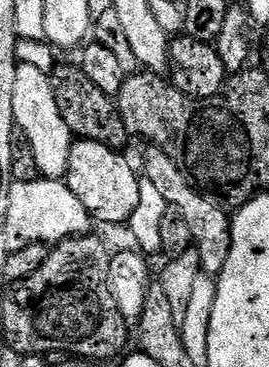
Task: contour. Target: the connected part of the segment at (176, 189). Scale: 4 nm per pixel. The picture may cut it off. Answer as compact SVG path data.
M151 145L146 149L148 151L143 155L143 167L147 170L148 181L155 186L156 193L167 202L168 208L179 211L181 217L185 217L185 222L189 225L193 248L200 254L200 272L218 277L223 271L231 248L232 216L222 207L213 205L213 201L199 194L181 173L181 169L177 169L177 165L168 157L164 148Z

